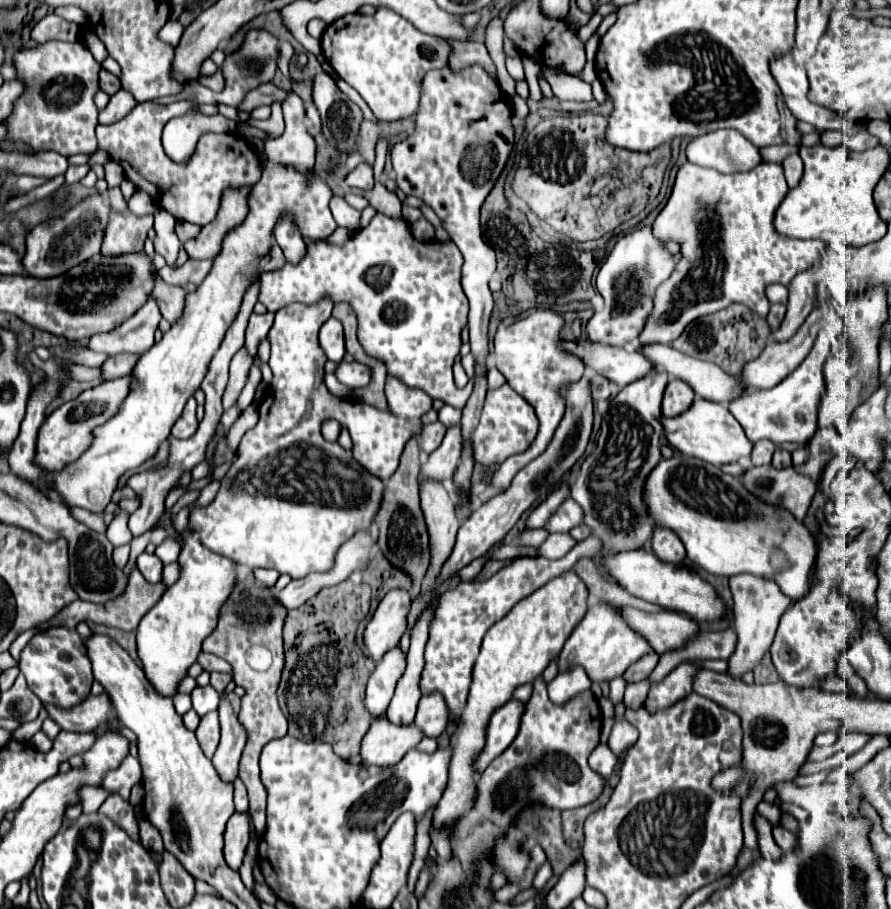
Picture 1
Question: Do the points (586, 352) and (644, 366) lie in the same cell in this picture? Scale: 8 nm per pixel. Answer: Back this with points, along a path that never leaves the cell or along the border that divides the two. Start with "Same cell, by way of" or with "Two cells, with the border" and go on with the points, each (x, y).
Same cell, by way of (615, 365)

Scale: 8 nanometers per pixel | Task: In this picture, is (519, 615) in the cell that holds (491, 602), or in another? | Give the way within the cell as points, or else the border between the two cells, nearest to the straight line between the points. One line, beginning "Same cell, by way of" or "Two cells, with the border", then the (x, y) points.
Two cells, with the border (482, 642), (485, 633), (499, 619), (507, 615), (510, 608), (513, 608), (513, 605), (516, 605), (521, 599), (524, 599), (544, 584)

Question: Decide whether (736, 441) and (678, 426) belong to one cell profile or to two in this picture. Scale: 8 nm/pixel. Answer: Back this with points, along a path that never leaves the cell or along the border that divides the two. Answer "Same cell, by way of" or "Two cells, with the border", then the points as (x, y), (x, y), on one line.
Same cell, by way of (706, 430)

